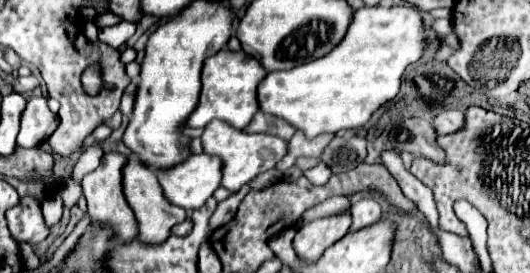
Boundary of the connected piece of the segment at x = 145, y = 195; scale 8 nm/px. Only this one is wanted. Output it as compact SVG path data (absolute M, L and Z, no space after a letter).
M128 157L126 165L122 169L122 187L124 187L126 201L128 201L128 205L132 207L134 215L138 219L138 229L140 229L138 239L142 239L146 243L162 243L170 235L170 227L172 225L188 219L188 211L186 209L170 205L164 199L162 189L160 189L158 179L156 179L156 173L148 165L144 165L138 157Z

